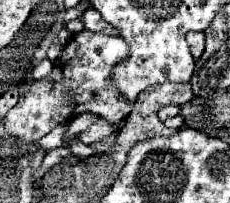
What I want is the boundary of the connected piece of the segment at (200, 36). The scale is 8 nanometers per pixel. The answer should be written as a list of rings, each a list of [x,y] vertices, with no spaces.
[[[190,31],[190,33],[186,33],[186,41],[190,45],[192,57],[200,59],[200,55],[204,51],[204,33],[202,31]]]

